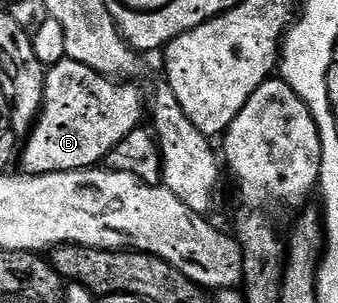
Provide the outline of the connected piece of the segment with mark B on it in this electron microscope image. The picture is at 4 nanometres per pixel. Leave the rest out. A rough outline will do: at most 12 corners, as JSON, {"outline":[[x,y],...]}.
{"outline":[[63,58],[19,152],[26,176],[100,165],[147,96]]}

